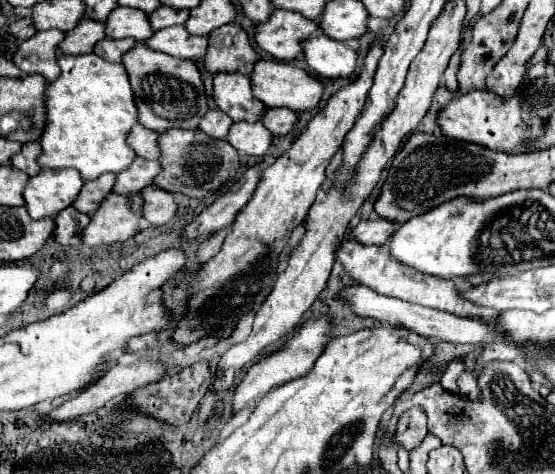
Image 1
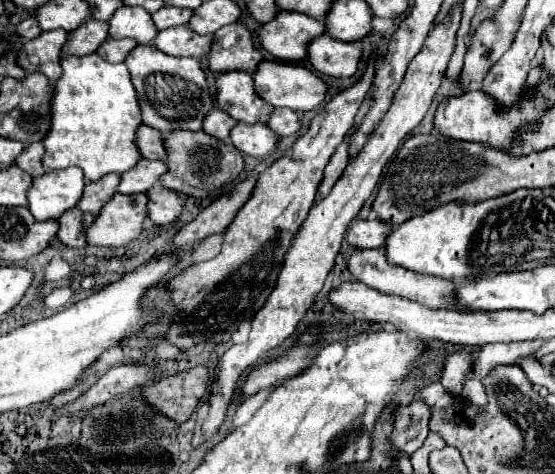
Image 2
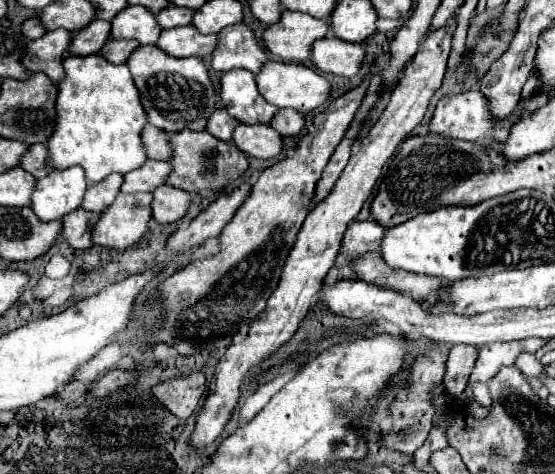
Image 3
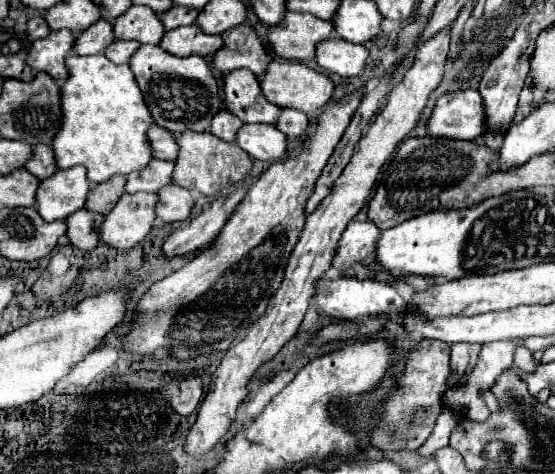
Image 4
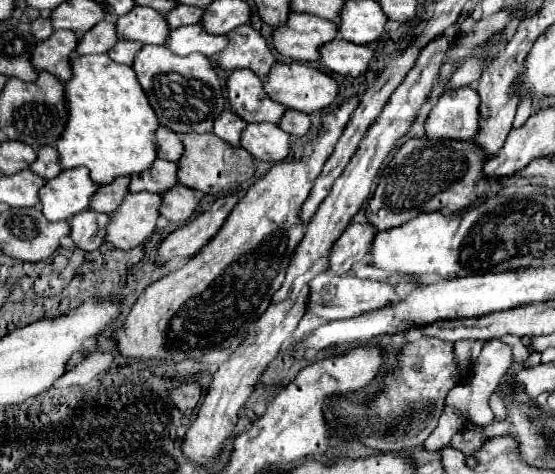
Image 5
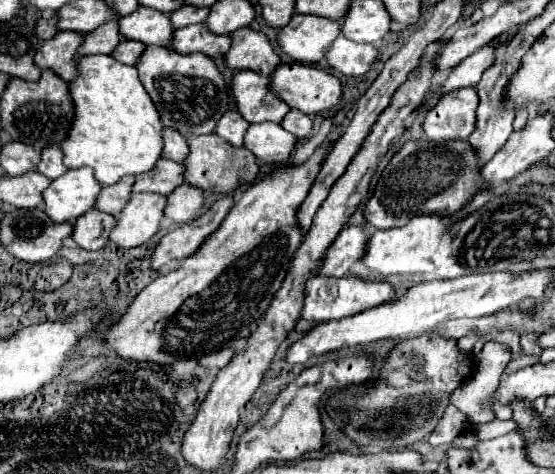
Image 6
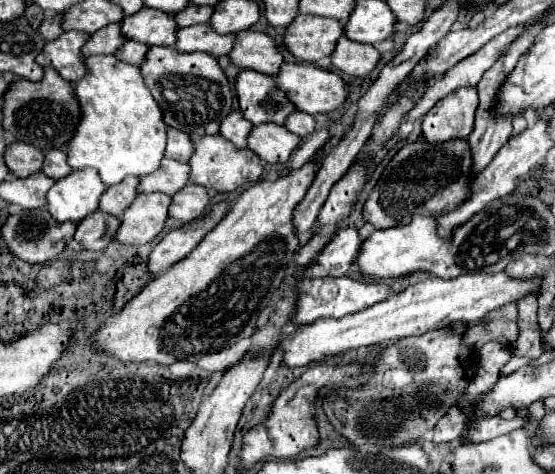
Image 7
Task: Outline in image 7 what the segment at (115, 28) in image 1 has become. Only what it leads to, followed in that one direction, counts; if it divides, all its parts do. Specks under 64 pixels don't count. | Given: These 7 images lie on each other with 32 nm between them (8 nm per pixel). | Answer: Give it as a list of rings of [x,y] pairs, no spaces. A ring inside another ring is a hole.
[[[142,8],[140,12],[122,18],[120,28],[126,38],[148,46],[174,46],[178,30],[172,14],[154,8]]]

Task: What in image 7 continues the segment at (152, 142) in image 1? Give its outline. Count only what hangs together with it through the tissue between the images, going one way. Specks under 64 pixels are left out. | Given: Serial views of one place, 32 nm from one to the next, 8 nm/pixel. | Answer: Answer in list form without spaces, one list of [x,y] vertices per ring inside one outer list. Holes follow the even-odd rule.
[[[168,128],[166,132],[168,140],[166,140],[166,158],[174,158],[180,162],[186,162],[192,156],[192,142],[188,138],[188,134],[178,132],[176,128]]]

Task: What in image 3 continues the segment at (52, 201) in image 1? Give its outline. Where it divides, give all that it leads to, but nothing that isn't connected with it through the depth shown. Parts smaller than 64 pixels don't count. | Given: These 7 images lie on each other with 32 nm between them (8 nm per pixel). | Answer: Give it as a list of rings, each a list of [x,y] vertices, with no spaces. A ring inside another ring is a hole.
[[[80,166],[66,170],[50,170],[48,176],[36,180],[32,190],[32,212],[42,220],[58,220],[76,210],[84,198],[86,180]]]

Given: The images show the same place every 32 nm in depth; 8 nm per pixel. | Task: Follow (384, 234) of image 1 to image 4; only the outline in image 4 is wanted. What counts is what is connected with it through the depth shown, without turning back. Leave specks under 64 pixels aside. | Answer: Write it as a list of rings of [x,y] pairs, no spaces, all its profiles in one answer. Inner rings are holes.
[[[370,220],[348,224],[348,228],[344,230],[344,234],[340,238],[340,248],[336,250],[332,266],[336,270],[344,270],[344,268],[350,268],[352,264],[355,264],[353,269],[356,277],[367,278],[369,272],[359,262],[374,252],[380,234],[382,234],[382,230]]]

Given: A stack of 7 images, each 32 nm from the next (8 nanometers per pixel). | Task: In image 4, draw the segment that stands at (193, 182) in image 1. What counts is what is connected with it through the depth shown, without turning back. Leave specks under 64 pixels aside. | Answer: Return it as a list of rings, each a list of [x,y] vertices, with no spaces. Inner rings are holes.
[[[182,132],[176,136],[176,144],[178,158],[174,160],[172,184],[186,190],[198,190],[204,196],[214,196],[228,184],[244,180],[252,168],[252,158],[242,148],[238,148],[234,142],[224,142],[210,132]]]

